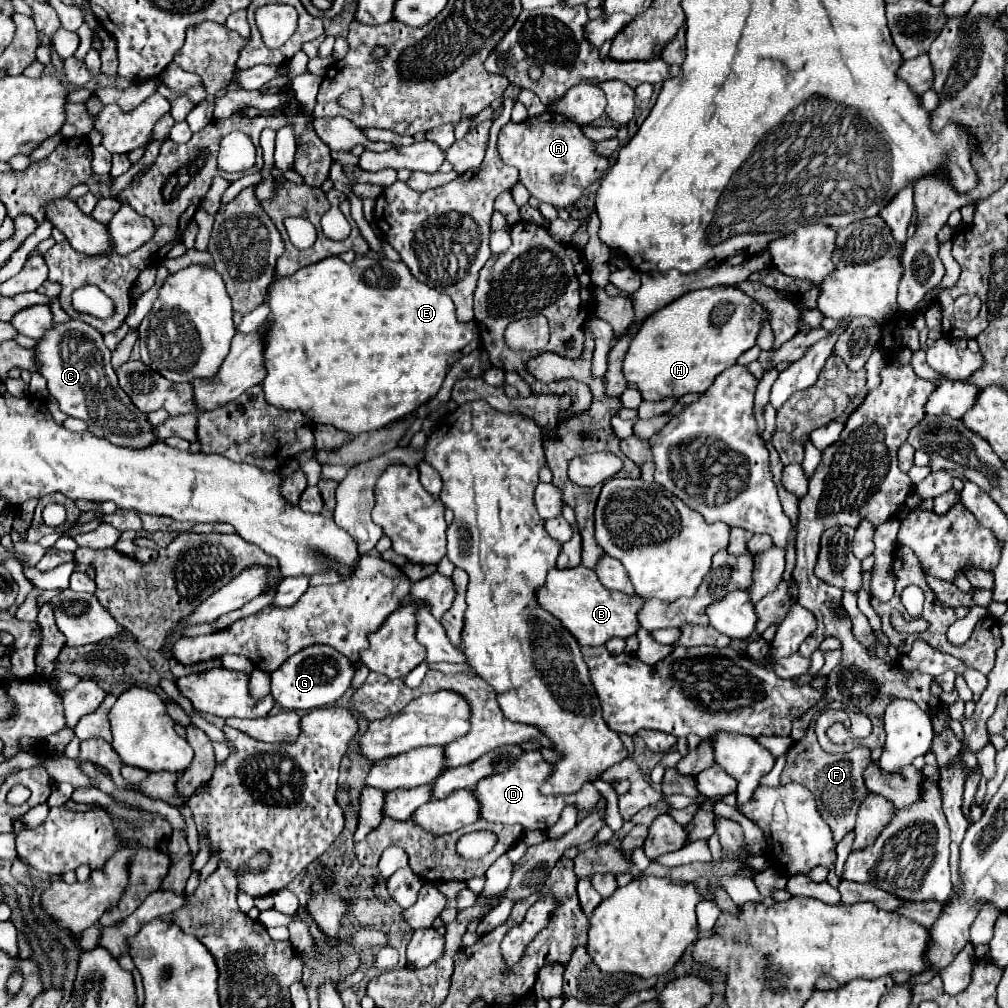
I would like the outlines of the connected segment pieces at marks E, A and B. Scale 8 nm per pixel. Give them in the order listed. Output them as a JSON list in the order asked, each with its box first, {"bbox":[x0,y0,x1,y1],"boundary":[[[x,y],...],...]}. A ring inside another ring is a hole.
[{"bbox":[261,255,477,435],"boundary":[[[373,255],[357,257],[351,265],[341,261],[339,257],[327,257],[315,265],[307,265],[299,269],[297,273],[281,279],[273,279],[273,283],[267,289],[267,299],[271,313],[267,315],[267,329],[263,333],[263,365],[265,365],[265,379],[261,383],[265,401],[277,409],[283,411],[301,411],[305,417],[309,417],[313,423],[333,425],[339,431],[345,431],[349,435],[359,435],[363,431],[375,431],[379,427],[385,427],[387,423],[393,423],[395,419],[401,419],[403,415],[409,415],[411,411],[417,411],[423,403],[427,403],[441,387],[445,373],[447,373],[447,359],[461,353],[461,349],[477,337],[477,329],[471,329],[469,323],[459,323],[455,319],[455,307],[451,297],[439,293],[437,289],[417,281],[403,261],[389,261],[379,259]]]},{"bbox":[499,111,609,209],"boundary":[[[547,111],[539,117],[531,117],[525,123],[507,123],[499,135],[499,155],[505,163],[513,165],[519,169],[519,181],[529,189],[531,197],[551,203],[557,209],[565,209],[573,205],[581,195],[583,189],[587,189],[593,181],[599,181],[607,171],[609,171],[609,161],[593,151],[593,141],[587,139],[581,131],[581,127],[567,119],[565,115]]]},{"bbox":[537,565,645,647],"boundary":[[[579,565],[573,569],[551,569],[545,585],[537,591],[537,601],[545,611],[561,621],[579,645],[595,647],[603,645],[611,637],[627,639],[629,635],[635,635],[639,629],[635,615],[639,613],[639,607],[643,607],[645,599],[637,595],[629,597],[619,591],[607,591],[595,571]]]}]

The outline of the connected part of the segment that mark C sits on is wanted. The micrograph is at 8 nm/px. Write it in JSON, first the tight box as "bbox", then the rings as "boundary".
{"bbox":[35,321,155,449],"boundary":[[[83,321],[53,323],[51,331],[47,331],[35,345],[35,363],[39,373],[47,379],[51,397],[59,401],[61,411],[83,419],[93,435],[105,437],[113,445],[135,449],[147,447],[155,441],[147,415],[141,413],[119,389],[117,375],[111,367],[111,353],[103,343],[103,335],[91,325]]]}

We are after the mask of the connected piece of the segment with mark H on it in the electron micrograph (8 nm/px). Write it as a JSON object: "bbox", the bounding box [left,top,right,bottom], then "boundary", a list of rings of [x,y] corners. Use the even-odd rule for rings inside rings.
{"bbox":[623,285,767,401],"boundary":[[[733,285],[689,291],[641,323],[625,355],[623,375],[637,385],[643,401],[705,393],[719,373],[755,345],[765,319],[767,311]]]}

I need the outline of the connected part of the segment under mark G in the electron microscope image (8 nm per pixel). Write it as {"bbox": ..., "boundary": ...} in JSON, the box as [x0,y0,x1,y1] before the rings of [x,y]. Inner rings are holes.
{"bbox":[271,645,355,711],"boundary":[[[311,645],[291,655],[271,673],[271,695],[287,711],[311,711],[333,705],[351,685],[355,663],[327,645]]]}

